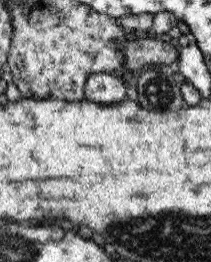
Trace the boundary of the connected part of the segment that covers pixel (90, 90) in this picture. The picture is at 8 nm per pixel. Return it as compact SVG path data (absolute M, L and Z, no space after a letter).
M109 73L89 75L84 85L84 99L100 104L114 104L127 99L127 86Z

